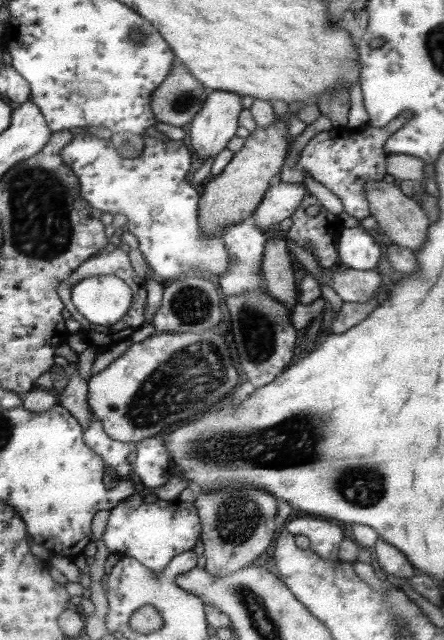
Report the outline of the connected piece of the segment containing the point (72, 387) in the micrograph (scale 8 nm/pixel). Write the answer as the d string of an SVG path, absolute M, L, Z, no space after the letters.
M78 370L69 379L66 389L59 395L59 404L78 420L85 430L93 422L88 405L88 381L79 376Z

